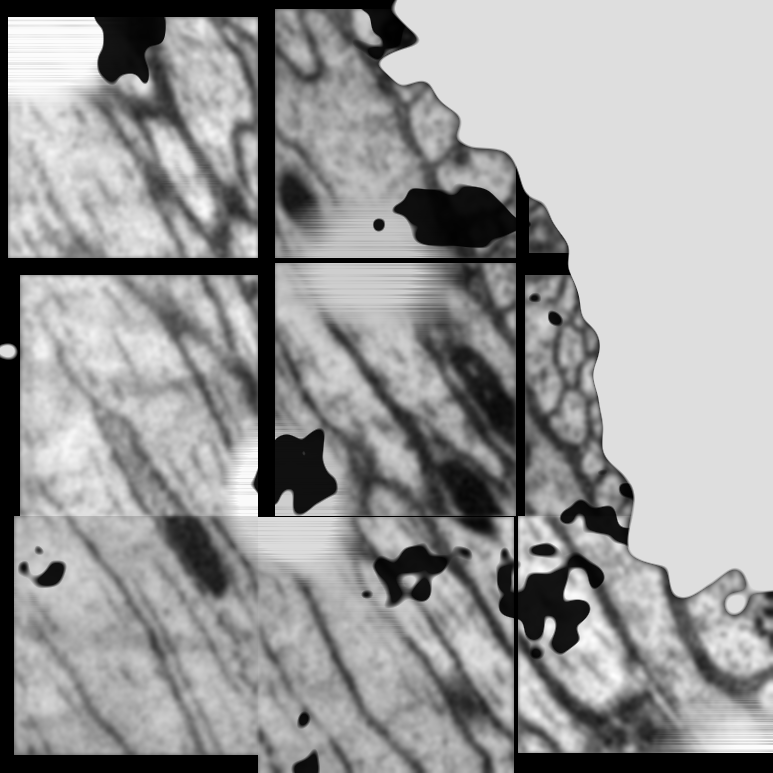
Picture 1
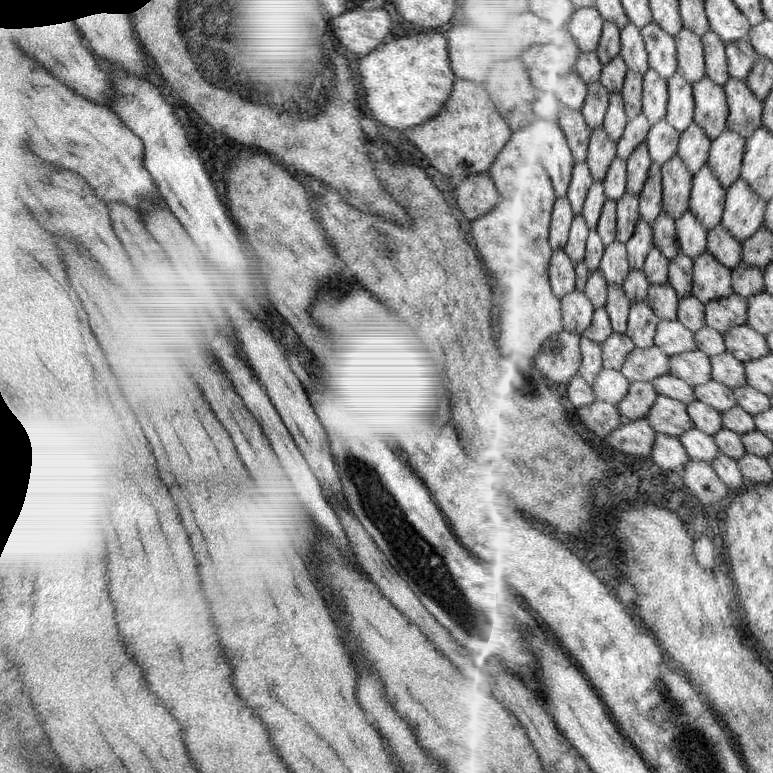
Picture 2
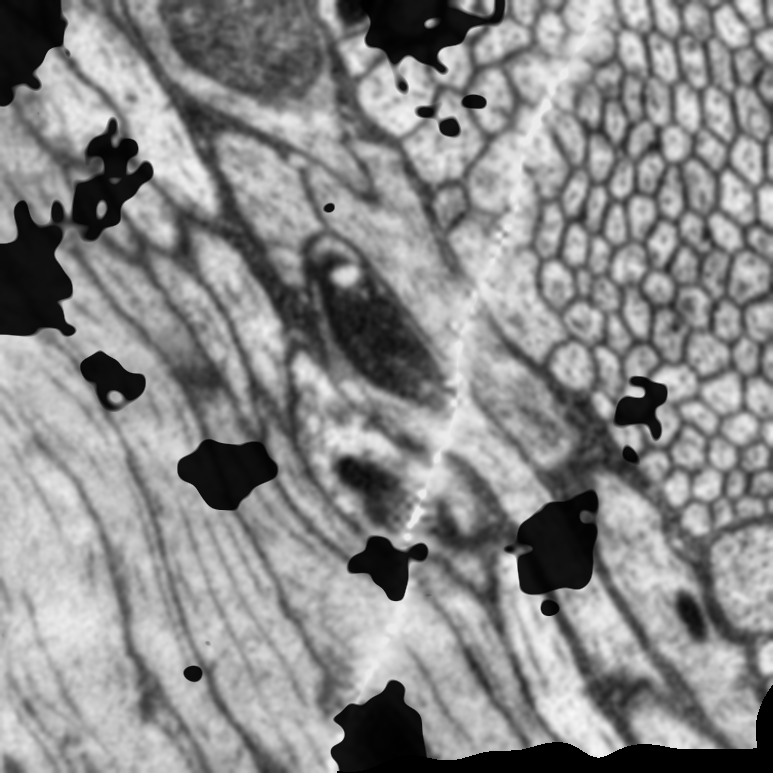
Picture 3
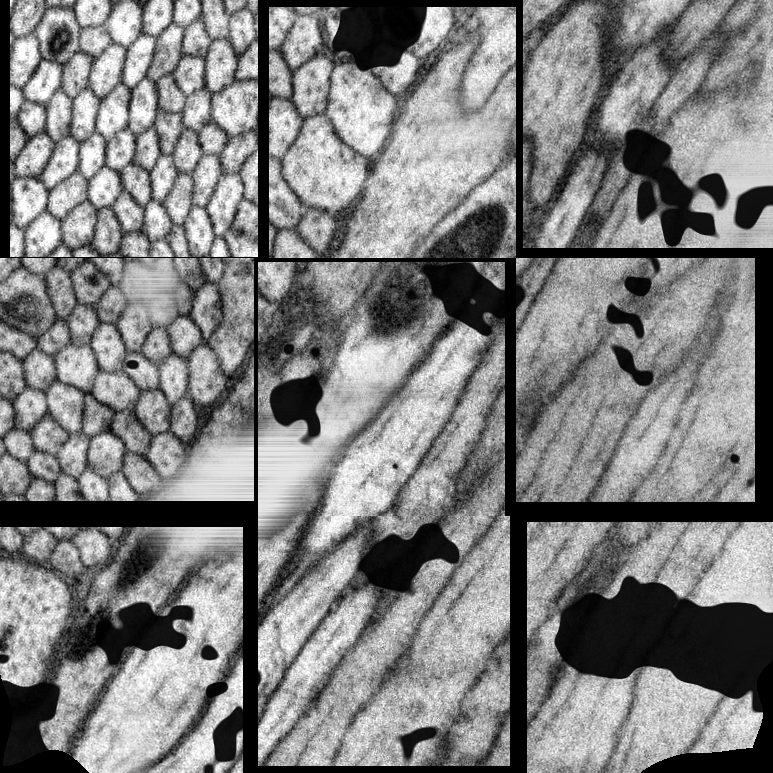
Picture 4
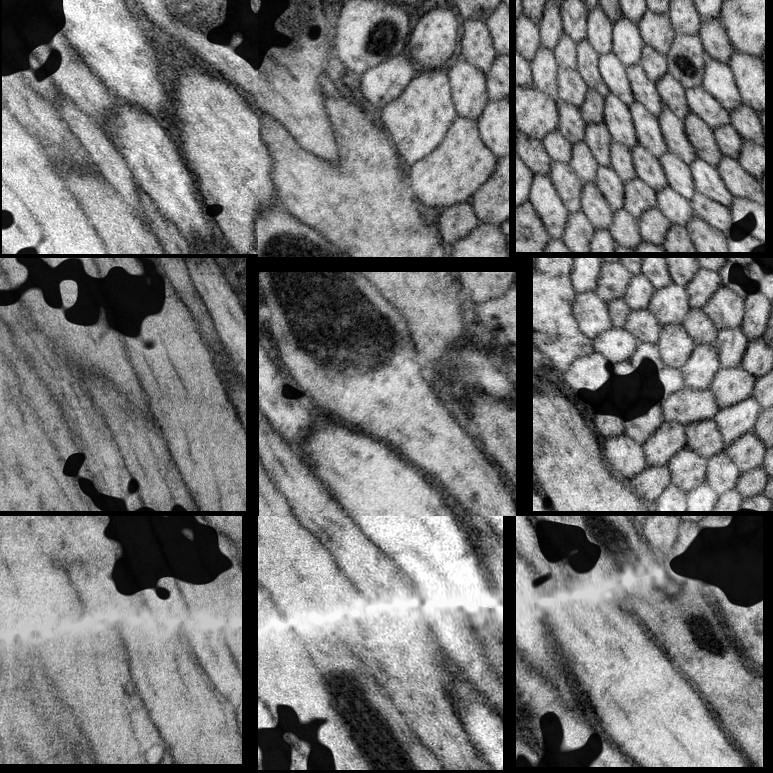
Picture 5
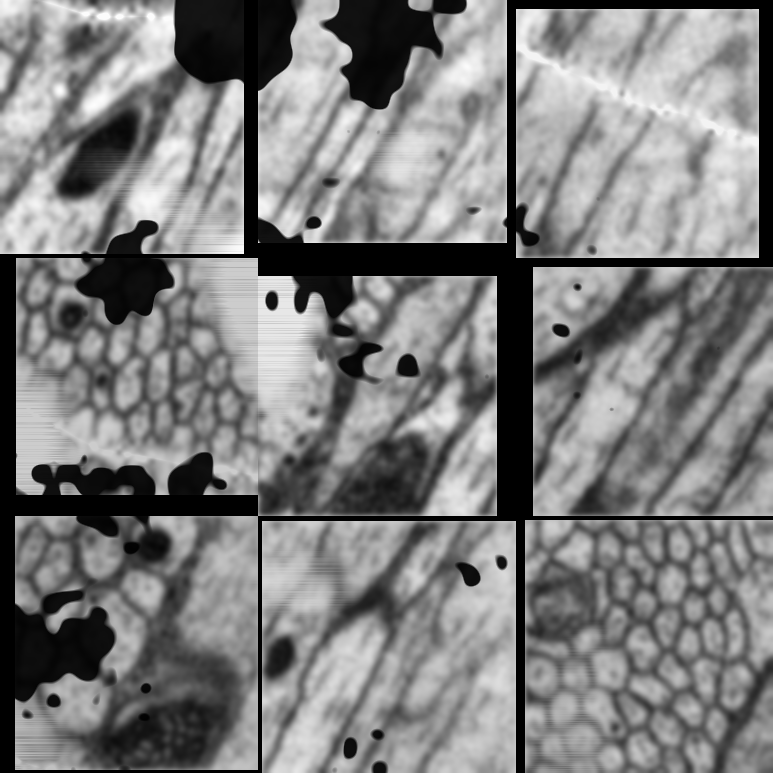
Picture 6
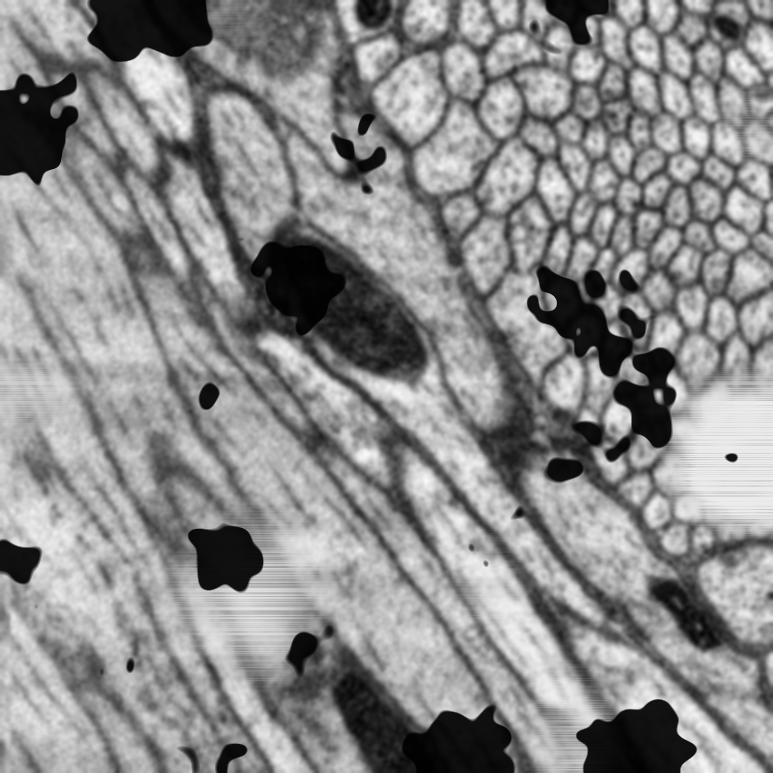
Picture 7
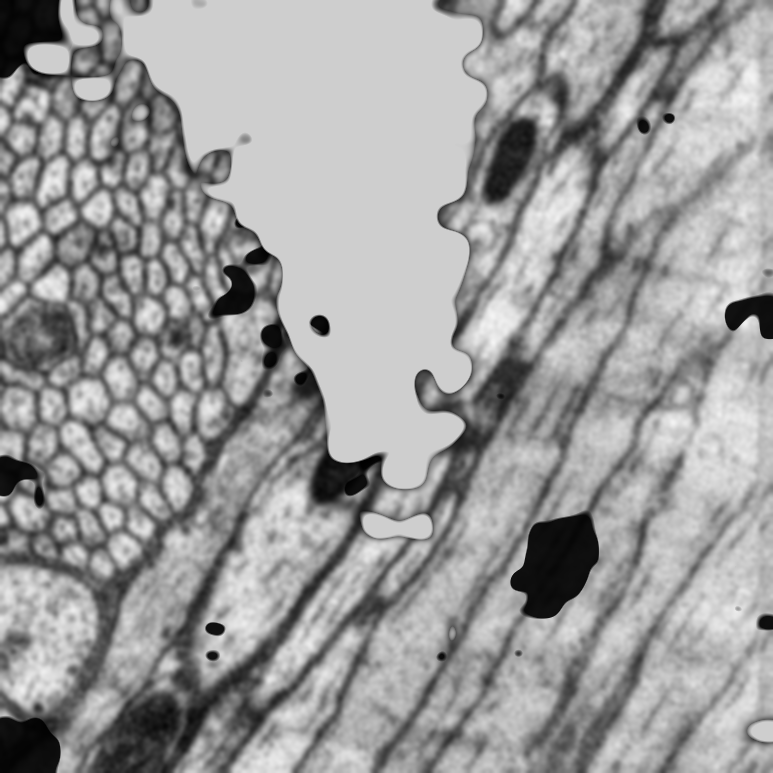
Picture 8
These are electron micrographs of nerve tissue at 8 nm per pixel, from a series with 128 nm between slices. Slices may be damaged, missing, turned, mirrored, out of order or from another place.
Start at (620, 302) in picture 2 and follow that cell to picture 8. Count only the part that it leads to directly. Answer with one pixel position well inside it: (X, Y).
(142, 355)

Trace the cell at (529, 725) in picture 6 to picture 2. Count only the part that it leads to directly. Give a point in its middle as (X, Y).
(768, 375)

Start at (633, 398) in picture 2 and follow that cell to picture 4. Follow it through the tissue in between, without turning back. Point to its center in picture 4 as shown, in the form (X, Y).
(123, 425)

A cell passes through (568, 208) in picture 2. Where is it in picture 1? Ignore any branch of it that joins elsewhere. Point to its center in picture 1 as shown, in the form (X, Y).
(567, 305)

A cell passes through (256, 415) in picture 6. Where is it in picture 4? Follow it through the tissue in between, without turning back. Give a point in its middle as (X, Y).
(236, 148)

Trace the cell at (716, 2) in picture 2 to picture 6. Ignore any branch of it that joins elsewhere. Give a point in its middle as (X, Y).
(58, 354)

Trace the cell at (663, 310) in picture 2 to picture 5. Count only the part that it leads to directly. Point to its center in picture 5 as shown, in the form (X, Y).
(733, 343)

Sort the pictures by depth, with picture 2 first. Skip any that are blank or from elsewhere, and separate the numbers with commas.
2, 3, 7, 5, 4, 1, 8, 6

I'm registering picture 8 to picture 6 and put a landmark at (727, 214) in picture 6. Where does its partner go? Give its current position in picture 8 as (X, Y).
(749, 466)

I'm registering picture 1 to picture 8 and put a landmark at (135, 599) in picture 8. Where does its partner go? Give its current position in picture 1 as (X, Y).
(639, 578)

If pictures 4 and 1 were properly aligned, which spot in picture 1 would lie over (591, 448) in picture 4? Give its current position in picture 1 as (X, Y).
(183, 478)

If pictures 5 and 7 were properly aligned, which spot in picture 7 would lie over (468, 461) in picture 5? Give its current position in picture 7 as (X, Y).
(480, 472)

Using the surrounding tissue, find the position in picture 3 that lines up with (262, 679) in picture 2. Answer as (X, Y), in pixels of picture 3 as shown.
(246, 686)

